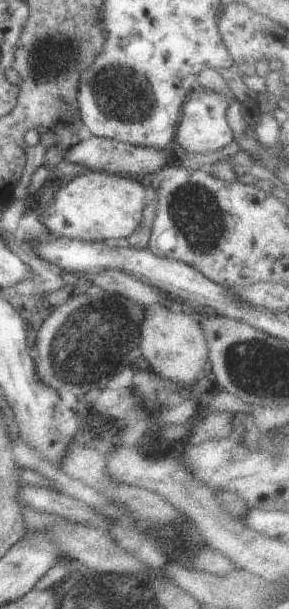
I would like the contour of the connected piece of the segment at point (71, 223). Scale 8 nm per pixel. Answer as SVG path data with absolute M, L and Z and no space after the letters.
M88 172L76 176L68 184L58 188L56 196L40 206L34 206L36 218L46 224L50 234L60 238L69 238L82 242L108 242L130 237L140 225L144 216L144 186L132 178L106 174L106 172Z

